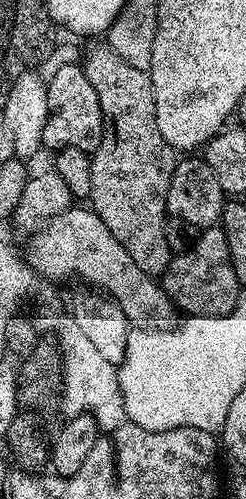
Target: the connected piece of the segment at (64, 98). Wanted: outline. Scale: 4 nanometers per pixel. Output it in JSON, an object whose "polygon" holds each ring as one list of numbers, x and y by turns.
{"polygon":[[79,62,62,65,53,75,47,76,46,86,46,125,42,125,42,144,49,147,52,153,64,147,73,147,79,151,94,153,104,136,104,118,102,105,98,105,98,93,94,85,86,77,83,66]]}

